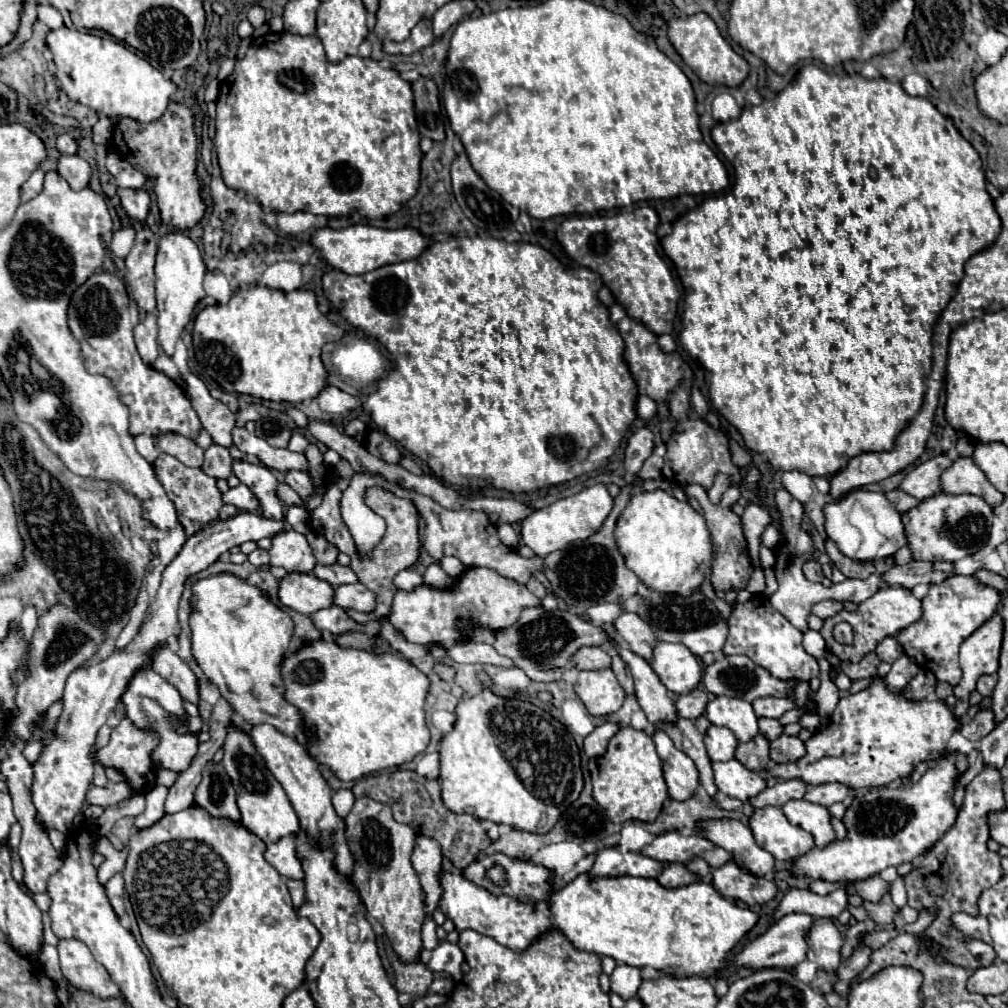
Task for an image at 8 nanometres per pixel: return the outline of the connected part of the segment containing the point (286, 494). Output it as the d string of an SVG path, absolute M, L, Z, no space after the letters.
M279 483L279 487L277 487L277 495L279 495L279 499L283 501L283 503L287 503L287 505L303 505L303 499L287 485L287 483Z

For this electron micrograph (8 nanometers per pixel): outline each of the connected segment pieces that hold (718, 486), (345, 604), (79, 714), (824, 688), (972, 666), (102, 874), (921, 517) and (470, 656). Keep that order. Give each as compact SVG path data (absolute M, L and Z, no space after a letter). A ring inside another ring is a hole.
M717 473L717 477L715 477L715 483L713 483L713 487L707 491L707 495L709 495L709 501L711 503L719 503L719 499L721 499L721 495L725 493L725 489L727 489L731 483L717 483L717 479L721 479L719 477L721 473Z
M343 585L335 589L335 605L343 609L355 609L359 613L373 613L375 609L375 593L369 591L365 585Z
M239 513L225 521L215 521L209 527L193 533L185 541L179 555L163 569L161 585L151 605L151 617L149 621L141 625L135 639L127 647L117 649L107 661L101 661L91 667L75 669L69 675L67 685L65 685L65 695L63 695L63 713L57 721L53 739L45 745L39 759L33 763L35 777L31 785L31 797L37 811L35 819L45 829L57 829L61 833L71 831L73 819L77 813L81 813L81 807L85 803L85 793L93 785L93 761L89 759L89 753L95 743L95 735L99 727L105 725L109 713L115 709L121 695L127 691L127 685L133 679L133 675L139 669L151 667L151 659L155 651L167 645L167 639L171 635L179 635L181 631L179 621L177 621L177 603L183 593L183 583L191 575L207 569L231 547L241 545L245 541L259 541L263 537L275 537L283 531L285 531L283 521L267 519L257 513Z
M819 659L821 665L821 687L815 693L815 703L817 703L817 713L821 717L829 717L839 701L839 689L833 685L831 677L827 677L827 673L831 671L831 665L825 659Z
M995 613L987 619L977 631L973 631L959 649L959 663L963 679L955 685L955 709L953 715L961 725L961 719L969 711L969 693L975 689L975 683L981 675L997 673L997 661L1003 639L1003 619Z
M103 837L99 841L99 853L105 857L105 861L99 865L97 869L97 879L101 885L105 885L115 873L121 873L123 871L123 865L125 865L125 859L127 859L127 853L129 849L125 847L123 851L117 851L109 841L107 837Z
M935 493L929 499L923 499L917 507L901 515L907 535L907 545L913 553L915 561L945 561L955 562L955 547L957 547L957 533L961 535L961 559L967 555L977 553L989 541L993 507L987 505L977 495L947 495Z
M469 639L457 641L453 647L447 649L447 655L457 663L489 663L497 667L513 667L511 659L499 655L491 645L473 643Z

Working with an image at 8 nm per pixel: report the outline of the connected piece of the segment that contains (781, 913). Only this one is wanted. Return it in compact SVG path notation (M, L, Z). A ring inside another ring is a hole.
M847 885L831 891L829 895L815 895L809 889L791 889L783 895L773 911L773 919L781 919L789 913L807 913L811 917L831 917L835 919L843 909L849 907Z

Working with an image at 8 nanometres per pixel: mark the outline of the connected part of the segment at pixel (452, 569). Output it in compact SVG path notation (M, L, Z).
M443 557L443 559L441 559L441 567L443 567L451 577L461 577L461 575L467 571L467 567L465 567L457 557Z

